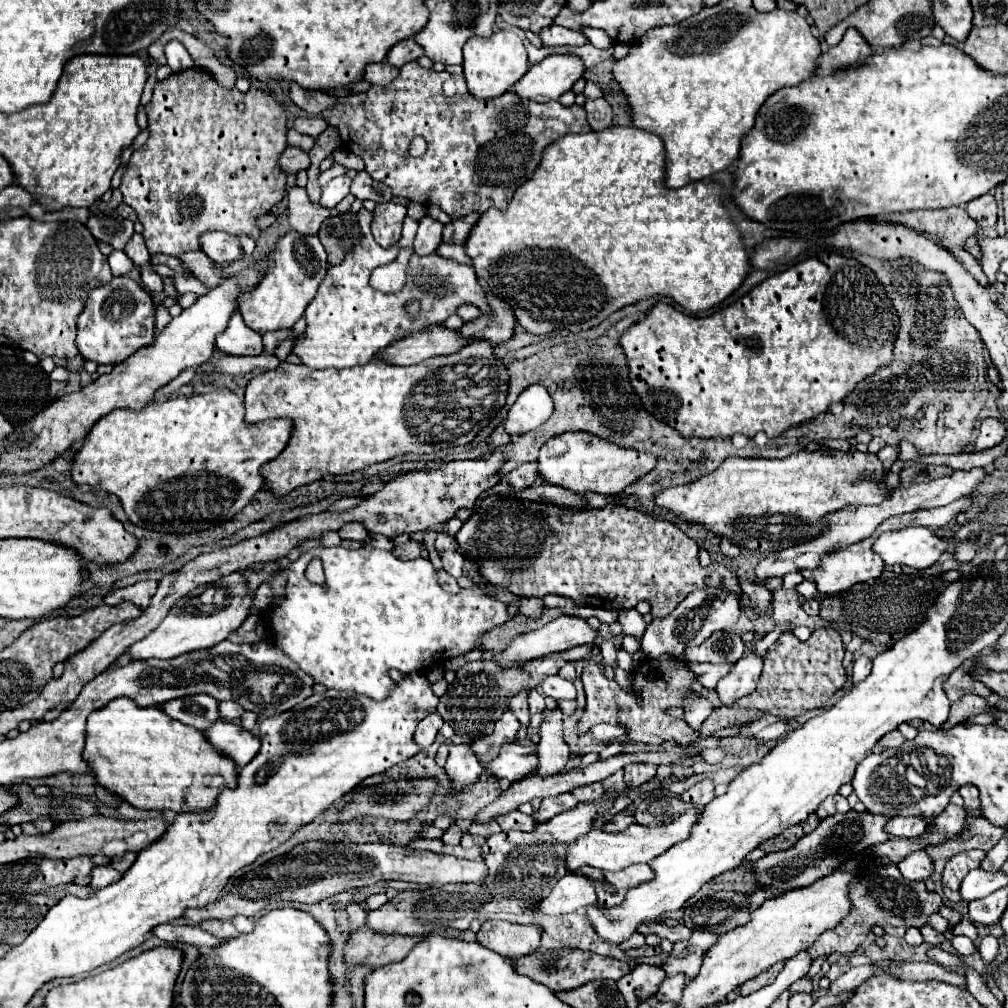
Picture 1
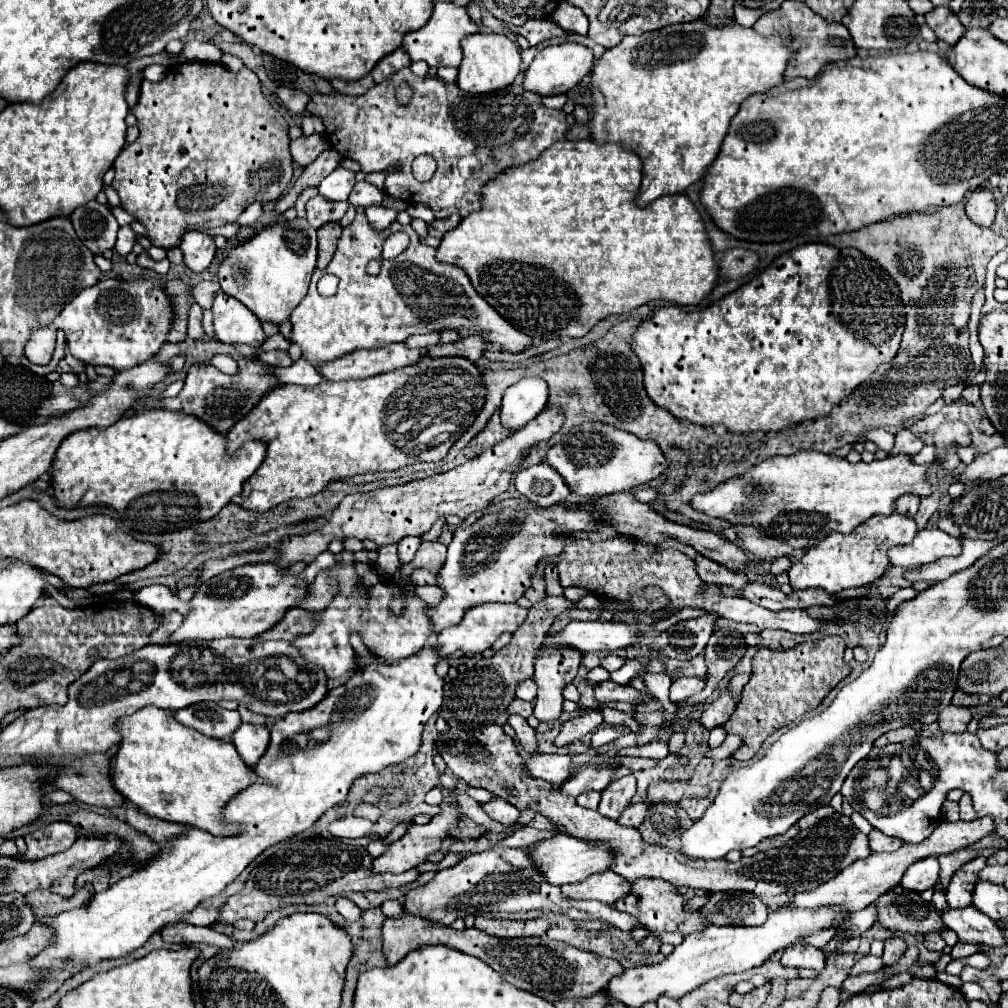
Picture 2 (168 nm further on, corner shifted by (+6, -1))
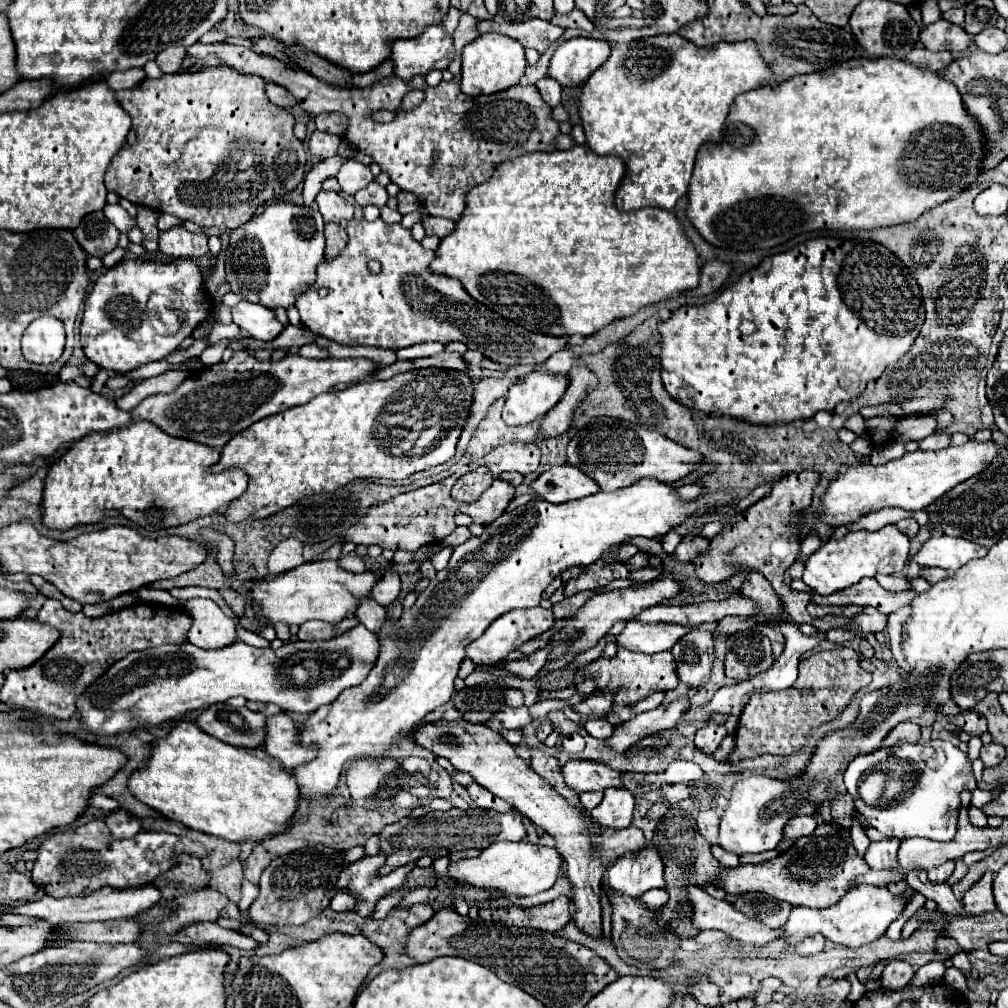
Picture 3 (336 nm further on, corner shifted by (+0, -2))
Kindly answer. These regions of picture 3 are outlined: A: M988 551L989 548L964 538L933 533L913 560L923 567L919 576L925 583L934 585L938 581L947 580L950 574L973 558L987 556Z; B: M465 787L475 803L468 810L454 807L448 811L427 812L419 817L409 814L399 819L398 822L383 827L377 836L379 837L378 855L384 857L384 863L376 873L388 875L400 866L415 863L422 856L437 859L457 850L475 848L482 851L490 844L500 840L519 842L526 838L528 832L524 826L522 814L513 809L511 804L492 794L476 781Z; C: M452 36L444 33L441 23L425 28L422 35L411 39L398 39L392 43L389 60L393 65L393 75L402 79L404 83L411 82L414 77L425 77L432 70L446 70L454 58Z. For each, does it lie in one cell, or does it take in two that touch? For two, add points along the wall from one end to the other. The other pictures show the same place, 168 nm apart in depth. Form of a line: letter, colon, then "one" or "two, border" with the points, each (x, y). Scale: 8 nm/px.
A: two, border (923, 567), (940, 567), (950, 573)
B: two, border (474, 805), (491, 808), (500, 812), (513, 809)
C: one

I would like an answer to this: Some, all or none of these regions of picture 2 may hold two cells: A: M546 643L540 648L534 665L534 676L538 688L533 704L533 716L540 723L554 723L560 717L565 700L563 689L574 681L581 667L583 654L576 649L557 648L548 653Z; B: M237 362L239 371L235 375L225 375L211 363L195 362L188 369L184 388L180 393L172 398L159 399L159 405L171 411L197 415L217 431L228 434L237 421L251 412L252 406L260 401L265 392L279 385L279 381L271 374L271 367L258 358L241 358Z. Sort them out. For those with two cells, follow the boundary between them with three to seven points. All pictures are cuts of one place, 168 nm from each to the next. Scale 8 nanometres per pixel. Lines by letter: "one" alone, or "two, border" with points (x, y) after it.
A: one
B: one

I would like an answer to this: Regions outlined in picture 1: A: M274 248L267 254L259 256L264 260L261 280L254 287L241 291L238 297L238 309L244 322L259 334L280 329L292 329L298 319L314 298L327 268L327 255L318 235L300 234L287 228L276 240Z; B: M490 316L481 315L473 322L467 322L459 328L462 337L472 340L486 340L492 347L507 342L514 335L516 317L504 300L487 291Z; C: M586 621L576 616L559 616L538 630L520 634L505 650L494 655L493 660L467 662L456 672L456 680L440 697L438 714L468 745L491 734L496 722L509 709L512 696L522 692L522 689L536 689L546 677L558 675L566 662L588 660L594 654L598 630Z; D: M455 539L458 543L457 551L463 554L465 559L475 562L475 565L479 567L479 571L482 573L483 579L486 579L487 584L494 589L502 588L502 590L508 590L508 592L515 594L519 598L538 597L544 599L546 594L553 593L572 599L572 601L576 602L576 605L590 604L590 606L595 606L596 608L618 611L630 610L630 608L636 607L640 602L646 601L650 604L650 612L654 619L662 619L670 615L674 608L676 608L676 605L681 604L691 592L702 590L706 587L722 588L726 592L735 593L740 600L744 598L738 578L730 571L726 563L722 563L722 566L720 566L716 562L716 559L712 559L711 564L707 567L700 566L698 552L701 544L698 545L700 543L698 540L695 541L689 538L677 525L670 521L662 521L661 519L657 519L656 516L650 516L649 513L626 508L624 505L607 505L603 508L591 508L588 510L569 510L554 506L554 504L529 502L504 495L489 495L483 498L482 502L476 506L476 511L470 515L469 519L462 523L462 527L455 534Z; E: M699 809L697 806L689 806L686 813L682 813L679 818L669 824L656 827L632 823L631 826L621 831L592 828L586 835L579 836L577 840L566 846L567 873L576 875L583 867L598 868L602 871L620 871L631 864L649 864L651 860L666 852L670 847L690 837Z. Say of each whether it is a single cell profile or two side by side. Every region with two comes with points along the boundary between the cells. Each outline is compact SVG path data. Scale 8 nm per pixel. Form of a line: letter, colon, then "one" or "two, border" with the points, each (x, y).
A: one
B: one
C: two, border (593, 646), (584, 644), (549, 653), (530, 659), (521, 666), (504, 667), (493, 660)
D: one
E: one

